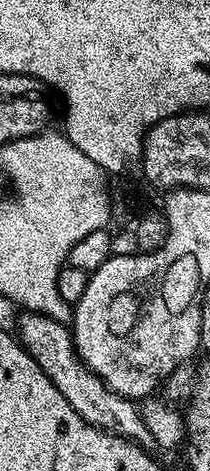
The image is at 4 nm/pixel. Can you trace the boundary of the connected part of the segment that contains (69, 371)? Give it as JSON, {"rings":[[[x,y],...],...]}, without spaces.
{"rings":[[[20,312],[17,317],[17,340],[27,353],[49,375],[53,387],[69,399],[69,407],[81,415],[87,423],[104,429],[107,433],[116,433],[126,441],[133,441],[137,445],[144,447],[152,444],[151,435],[148,427],[145,427],[145,419],[141,419],[139,414],[139,405],[132,398],[123,397],[120,393],[114,393],[108,385],[92,373],[86,365],[83,364],[79,353],[75,349],[75,338],[72,330],[64,322],[47,317],[43,313]]]}

